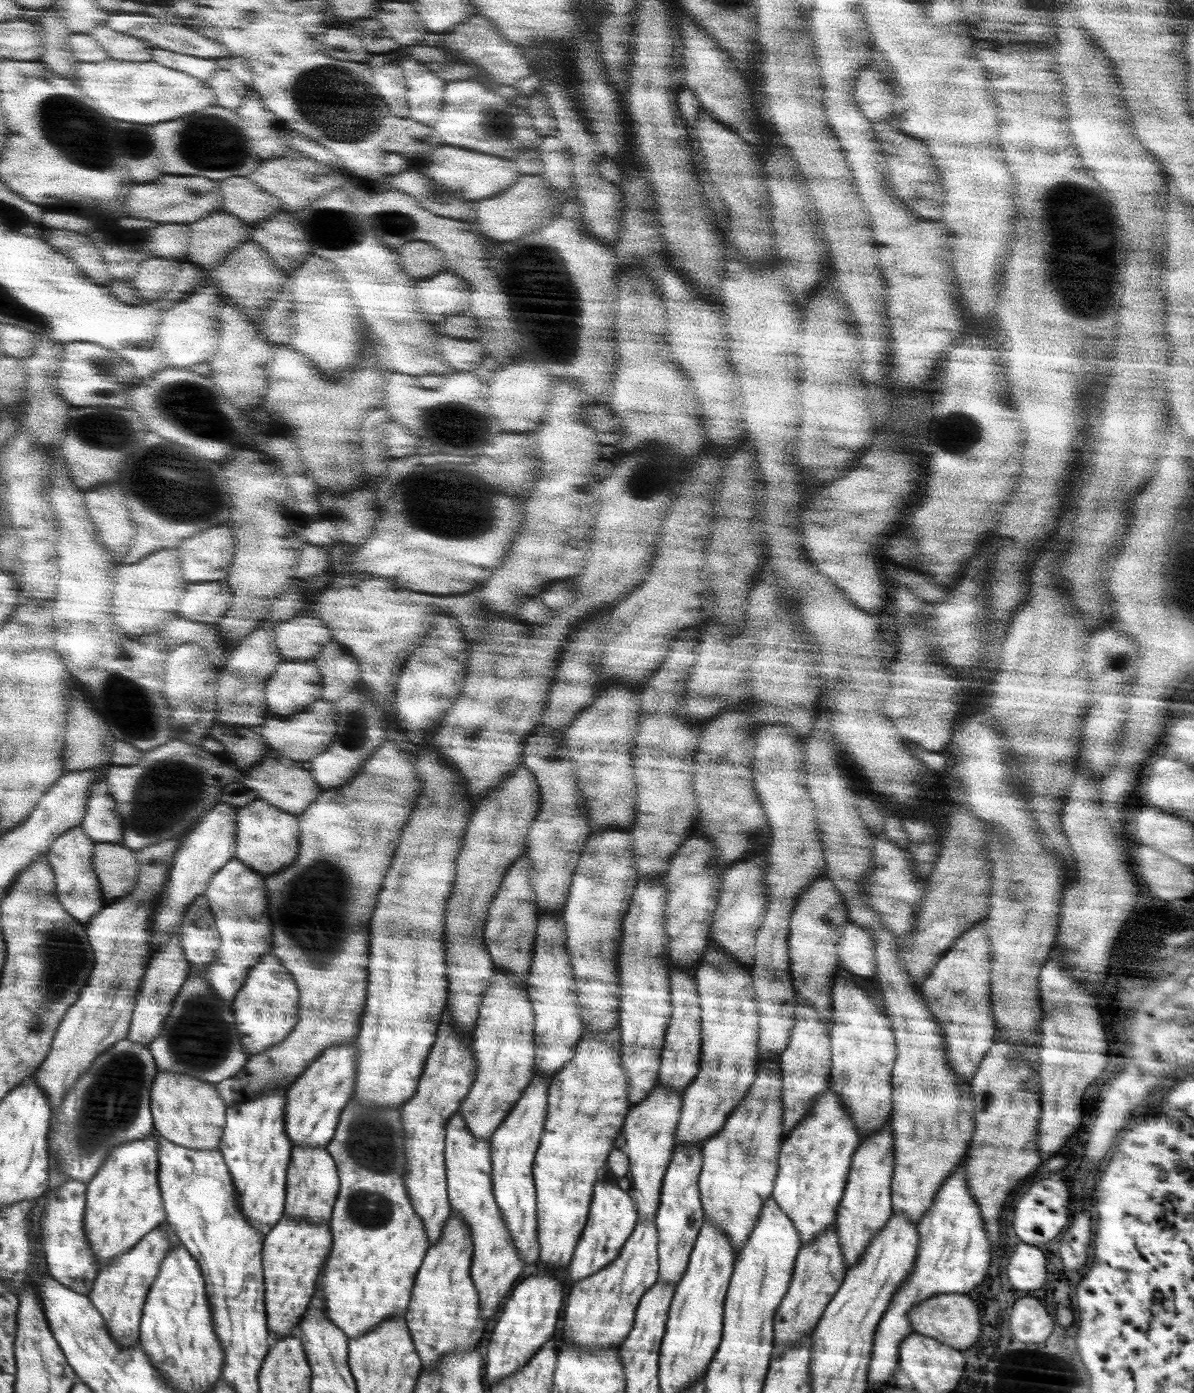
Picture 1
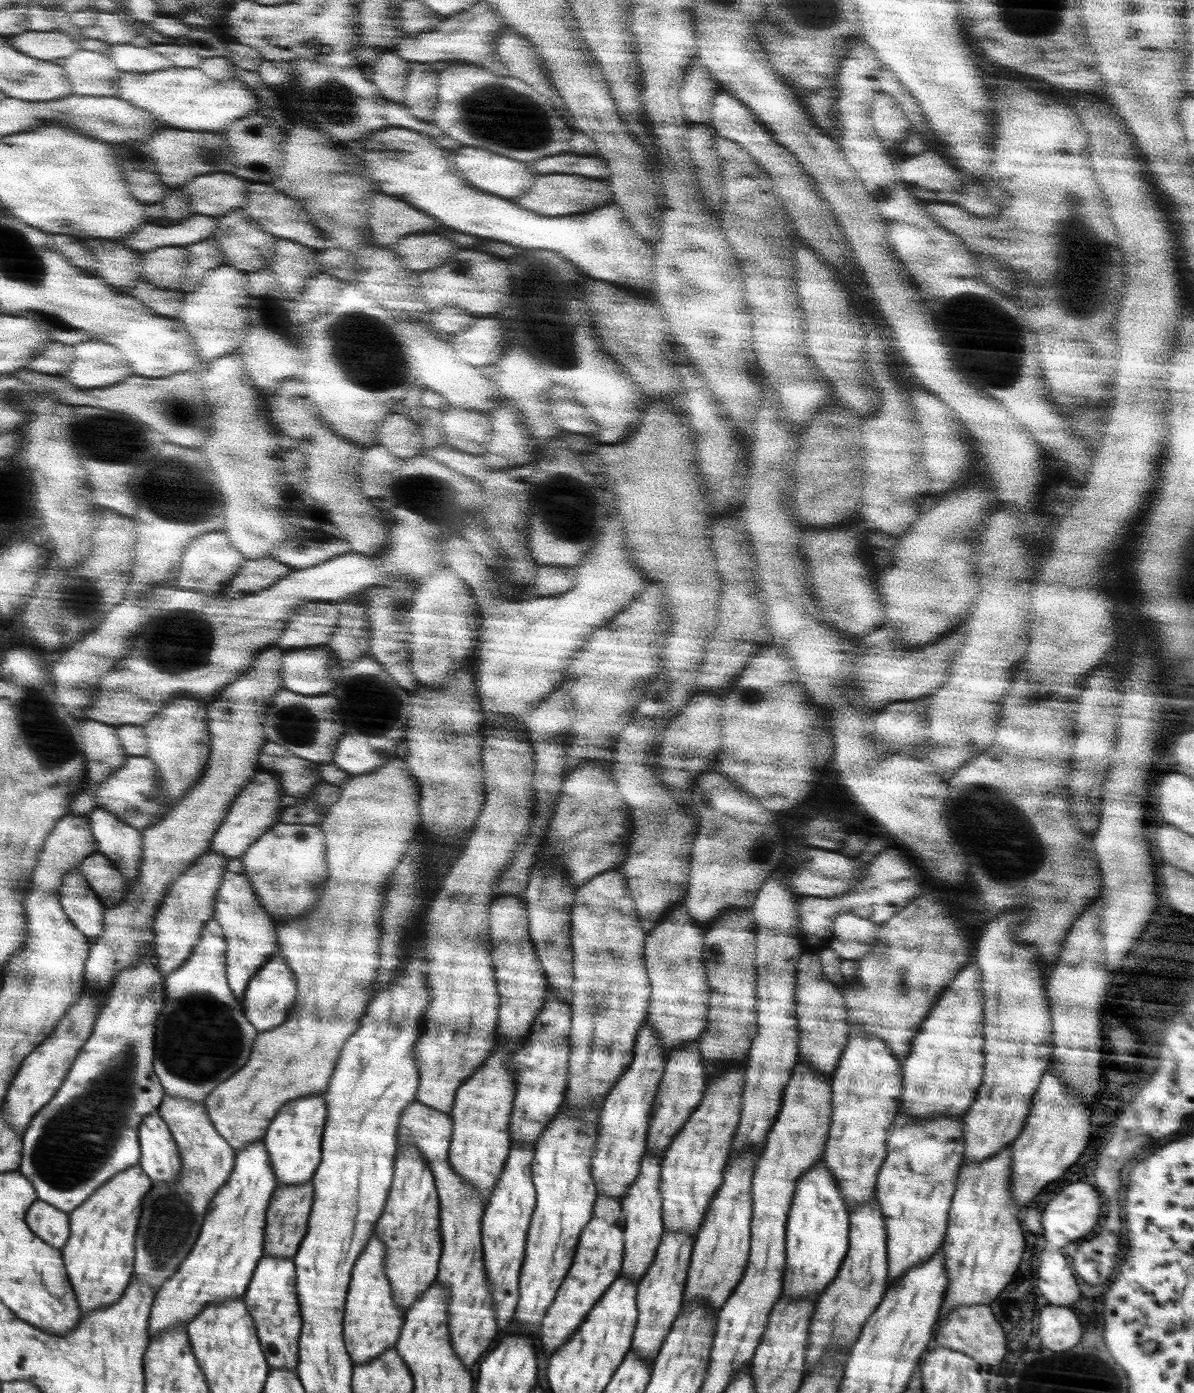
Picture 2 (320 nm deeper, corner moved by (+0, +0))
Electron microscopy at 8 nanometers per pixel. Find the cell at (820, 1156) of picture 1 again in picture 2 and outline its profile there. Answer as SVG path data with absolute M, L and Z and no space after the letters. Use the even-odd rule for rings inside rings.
M824 1160L798 1179L786 1222L786 1266L781 1298L790 1301L812 1299L816 1294L823 1294L837 1278L849 1247L849 1213L838 1182Z

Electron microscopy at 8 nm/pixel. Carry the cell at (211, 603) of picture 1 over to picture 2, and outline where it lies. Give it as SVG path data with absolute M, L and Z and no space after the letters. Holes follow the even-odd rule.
M272 557L250 559L241 567L233 582L224 592L224 597L242 598L267 589L278 580L285 578L294 570Z

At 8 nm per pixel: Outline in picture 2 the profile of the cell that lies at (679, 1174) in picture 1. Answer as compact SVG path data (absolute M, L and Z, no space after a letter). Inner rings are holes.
M666 1231L655 1255L654 1263L637 1284L637 1309L640 1314L637 1316L637 1326L633 1334L632 1351L644 1357L643 1362L652 1366L679 1312L682 1311L694 1241L694 1237L688 1233Z

